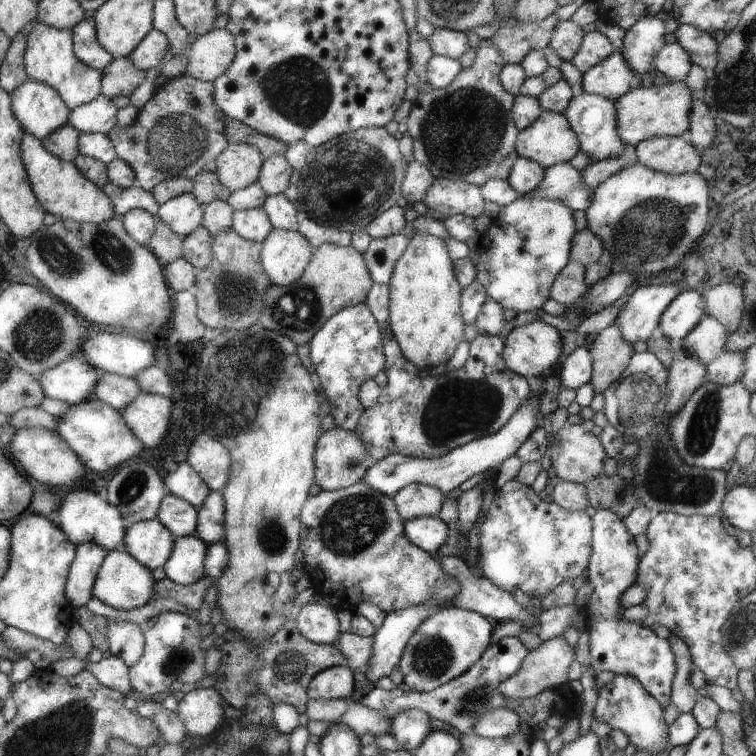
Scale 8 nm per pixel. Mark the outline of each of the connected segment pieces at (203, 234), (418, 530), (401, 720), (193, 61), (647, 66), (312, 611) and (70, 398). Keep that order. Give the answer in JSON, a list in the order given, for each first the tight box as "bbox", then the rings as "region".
[{"bbox":[183,225,214,269],"region":[[[201,225],[183,238],[183,259],[196,268],[206,269],[211,266],[213,260],[213,246],[214,236]]]},{"bbox":[406,517,449,553],"region":[[[420,517],[406,522],[406,534],[415,546],[437,553],[449,536],[449,528],[439,517]]]},{"bbox":[392,710,432,751],"region":[[[406,710],[398,714],[392,720],[392,736],[402,750],[414,751],[418,746],[422,746],[424,738],[432,734],[430,716],[420,710]]]},{"bbox":[187,29,235,82],"region":[[[215,29],[198,36],[188,50],[187,75],[214,82],[235,61],[235,36],[226,29]]]},{"bbox":[622,16,666,78],"region":[[[644,16],[625,32],[622,56],[626,58],[628,66],[636,72],[637,78],[648,74],[652,70],[652,60],[658,50],[664,49],[666,44],[665,24],[660,16]]]},{"bbox":[295,602,342,645],"region":[[[322,602],[302,606],[295,622],[300,634],[315,644],[334,645],[342,634],[337,612]]]},{"bbox":[38,356,104,405],"region":[[[77,356],[44,370],[38,379],[46,397],[76,405],[91,398],[104,374],[104,370],[88,364],[83,356]]]}]

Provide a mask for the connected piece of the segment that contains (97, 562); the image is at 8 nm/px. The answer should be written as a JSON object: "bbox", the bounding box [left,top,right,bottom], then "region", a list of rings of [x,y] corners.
{"bbox":[66,544,108,610],"region":[[[78,544],[75,562],[67,577],[66,596],[73,610],[90,602],[96,574],[100,570],[108,550],[98,544]]]}

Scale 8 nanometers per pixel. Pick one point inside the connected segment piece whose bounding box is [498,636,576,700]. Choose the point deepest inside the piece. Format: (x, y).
(545, 667)

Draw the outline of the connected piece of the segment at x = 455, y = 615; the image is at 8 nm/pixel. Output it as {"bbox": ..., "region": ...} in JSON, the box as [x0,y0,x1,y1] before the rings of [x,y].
{"bbox":[397,607,492,693],"region":[[[454,607],[436,612],[434,616],[430,616],[420,624],[420,628],[412,634],[412,638],[404,648],[402,660],[397,666],[404,677],[403,686],[426,693],[460,677],[480,660],[482,652],[490,646],[490,636],[492,636],[492,624],[488,622],[488,618],[474,611]]]}

